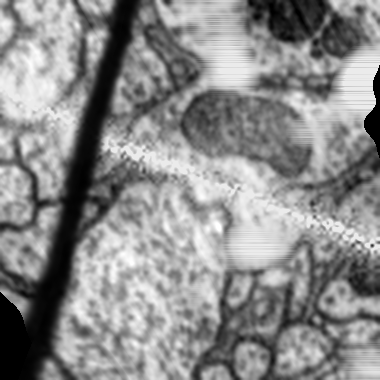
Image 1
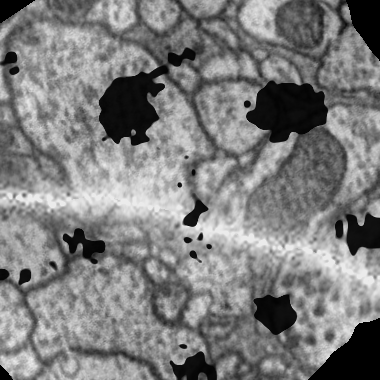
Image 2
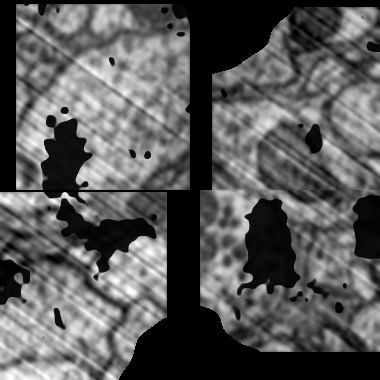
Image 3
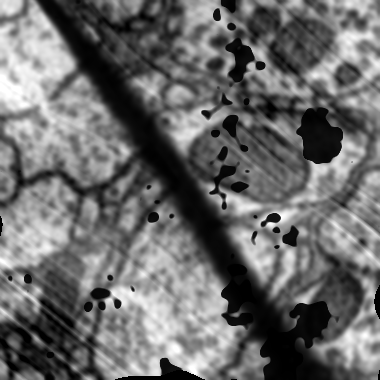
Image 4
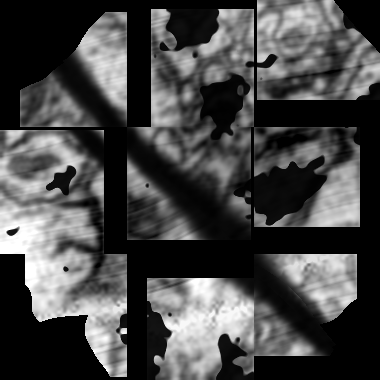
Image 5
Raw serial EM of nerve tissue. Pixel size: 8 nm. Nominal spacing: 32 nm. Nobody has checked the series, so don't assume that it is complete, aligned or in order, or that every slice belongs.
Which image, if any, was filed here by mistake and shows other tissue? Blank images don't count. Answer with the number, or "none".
5

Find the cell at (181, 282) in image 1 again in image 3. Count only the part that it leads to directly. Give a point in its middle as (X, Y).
(113, 116)

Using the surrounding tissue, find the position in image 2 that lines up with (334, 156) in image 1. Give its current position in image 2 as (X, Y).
(351, 120)

